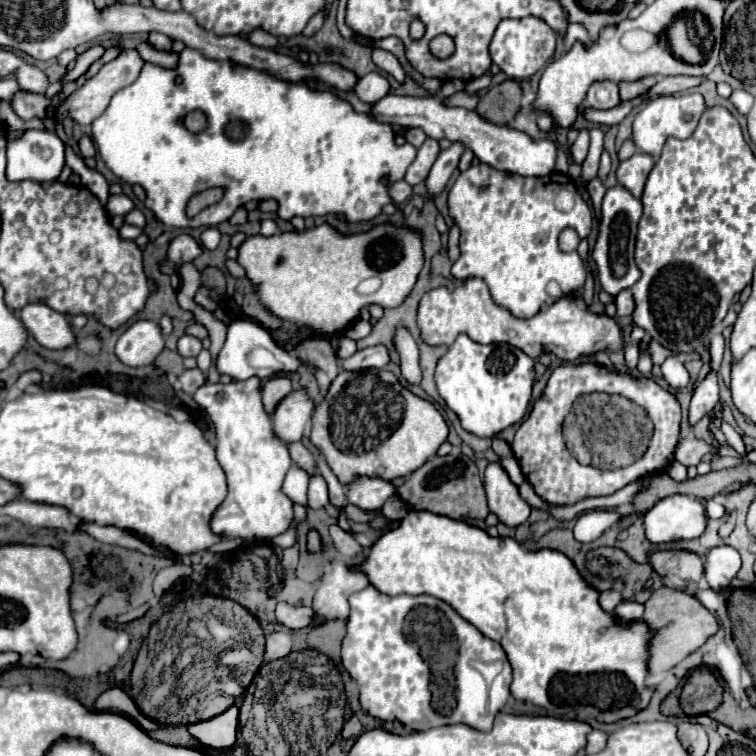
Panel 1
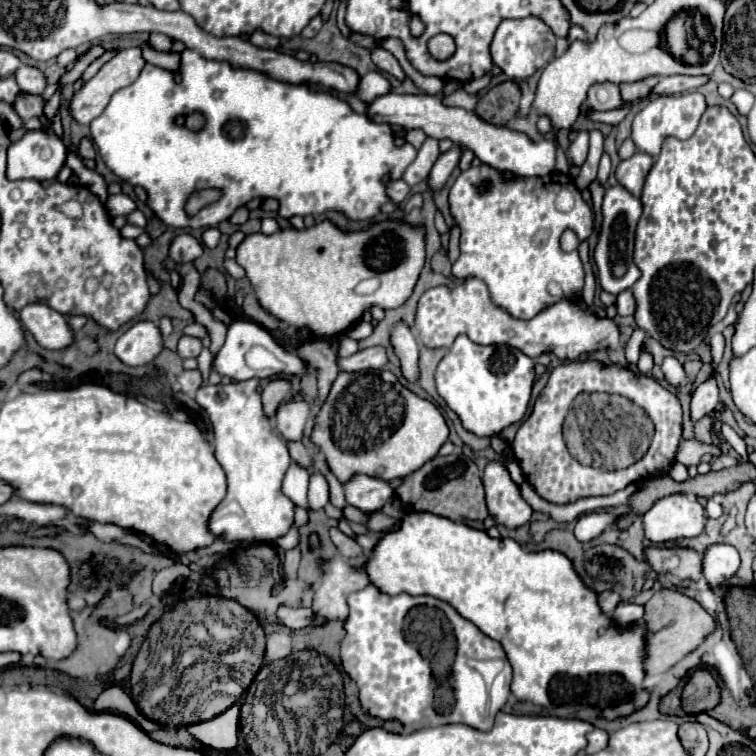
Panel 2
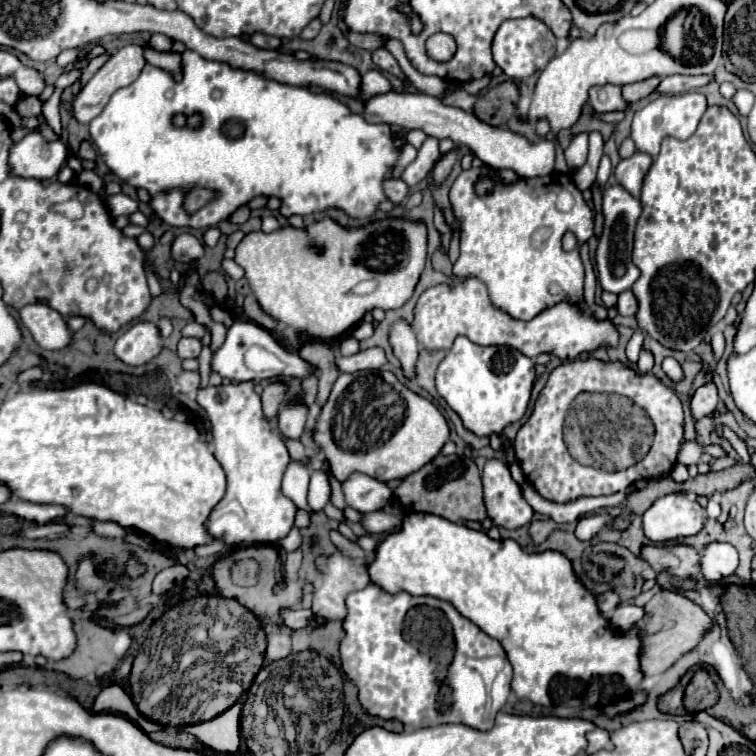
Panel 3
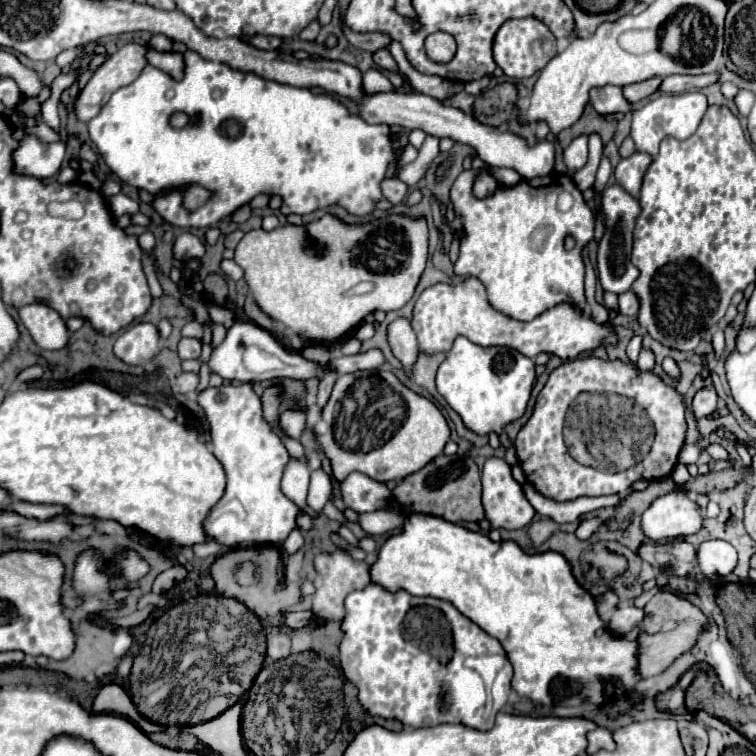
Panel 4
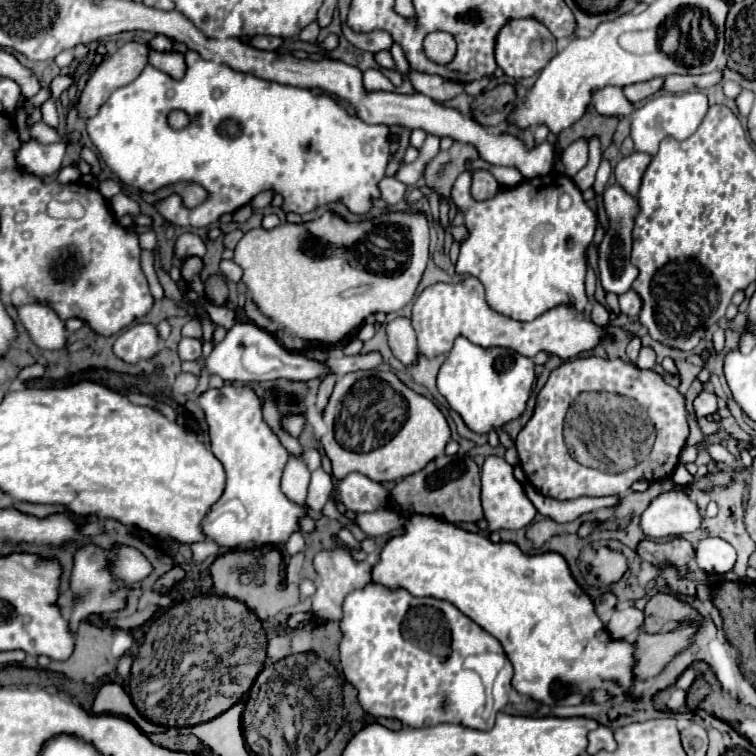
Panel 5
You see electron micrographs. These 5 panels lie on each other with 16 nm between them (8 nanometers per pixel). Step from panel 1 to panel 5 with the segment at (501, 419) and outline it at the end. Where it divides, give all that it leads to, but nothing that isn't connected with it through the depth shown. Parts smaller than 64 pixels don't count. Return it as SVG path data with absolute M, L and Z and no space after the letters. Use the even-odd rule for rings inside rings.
M458 336L448 358L440 366L436 384L438 384L438 392L446 398L450 408L462 416L464 424L470 430L474 430L476 434L488 434L490 430L500 432L508 422L512 422L524 414L526 402L530 398L530 392L532 392L534 378L536 378L536 374L534 374L532 358L526 358L518 352L512 352L510 348L498 348L498 346L496 348L482 348L482 346L472 344L468 338Z

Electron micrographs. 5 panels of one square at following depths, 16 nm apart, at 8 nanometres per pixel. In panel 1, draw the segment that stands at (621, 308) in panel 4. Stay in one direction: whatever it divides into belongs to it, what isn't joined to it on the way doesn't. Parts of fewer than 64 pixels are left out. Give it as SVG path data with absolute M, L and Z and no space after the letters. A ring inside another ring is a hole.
M624 290L616 296L616 316L630 316L634 310L634 300L632 300L632 292Z

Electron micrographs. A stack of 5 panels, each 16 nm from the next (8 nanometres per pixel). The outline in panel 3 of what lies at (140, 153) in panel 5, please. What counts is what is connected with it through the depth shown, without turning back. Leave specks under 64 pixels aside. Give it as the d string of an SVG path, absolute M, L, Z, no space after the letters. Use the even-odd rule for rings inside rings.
M184 50L184 80L180 82L170 72L146 64L138 80L120 88L102 114L90 122L90 140L98 146L110 170L122 182L148 190L152 210L166 224L178 228L212 228L256 196L280 198L280 214L284 218L292 214L316 214L328 208L342 208L352 218L368 218L388 200L382 188L386 174L392 172L392 178L400 178L418 154L410 144L396 148L388 124L370 124L362 114L354 114L328 92L310 92L306 86L280 84L252 70L206 60L194 50ZM194 112L204 114L202 128L192 130L172 124L176 114ZM196 186L218 190L220 196L190 216L184 212L184 200Z

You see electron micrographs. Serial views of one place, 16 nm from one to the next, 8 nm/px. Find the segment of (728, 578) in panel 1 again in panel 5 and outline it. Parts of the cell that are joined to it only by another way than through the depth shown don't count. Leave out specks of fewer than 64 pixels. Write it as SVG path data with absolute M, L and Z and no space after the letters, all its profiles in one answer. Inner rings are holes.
M706 538L696 546L696 562L708 578L718 580L732 572L736 564L736 550L720 538Z

